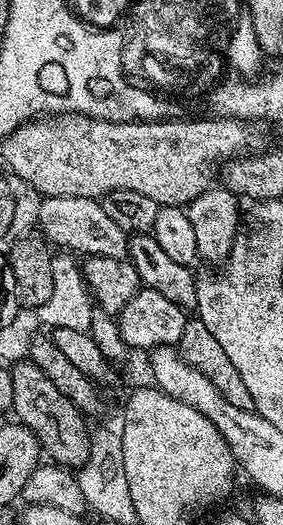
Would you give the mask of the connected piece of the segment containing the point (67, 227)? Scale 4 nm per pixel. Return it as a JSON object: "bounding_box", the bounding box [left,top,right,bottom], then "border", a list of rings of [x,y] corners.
{"bounding_box":[36,196,130,260],"border":[[[45,196],[39,202],[38,209],[39,217],[36,221],[41,227],[41,234],[49,244],[85,256],[108,256],[112,260],[122,260],[129,256],[130,237],[107,216],[99,200],[86,197]]]}

